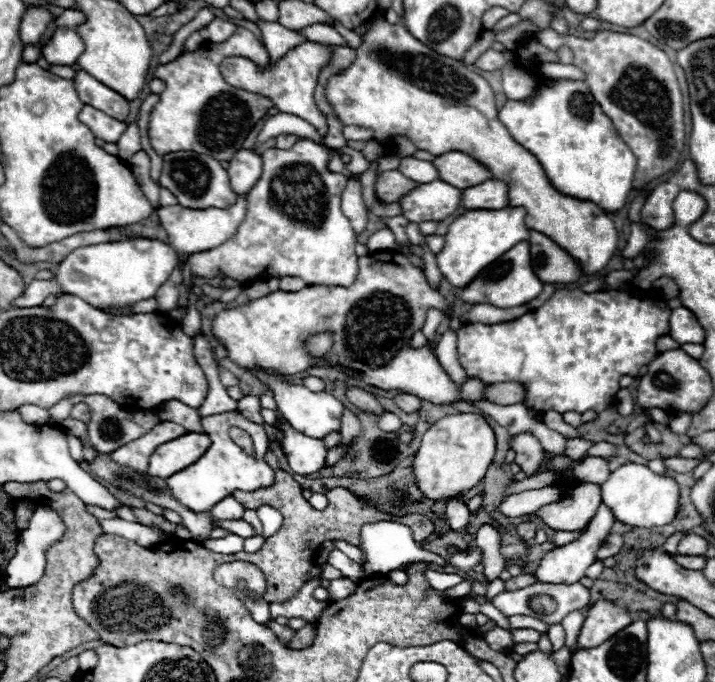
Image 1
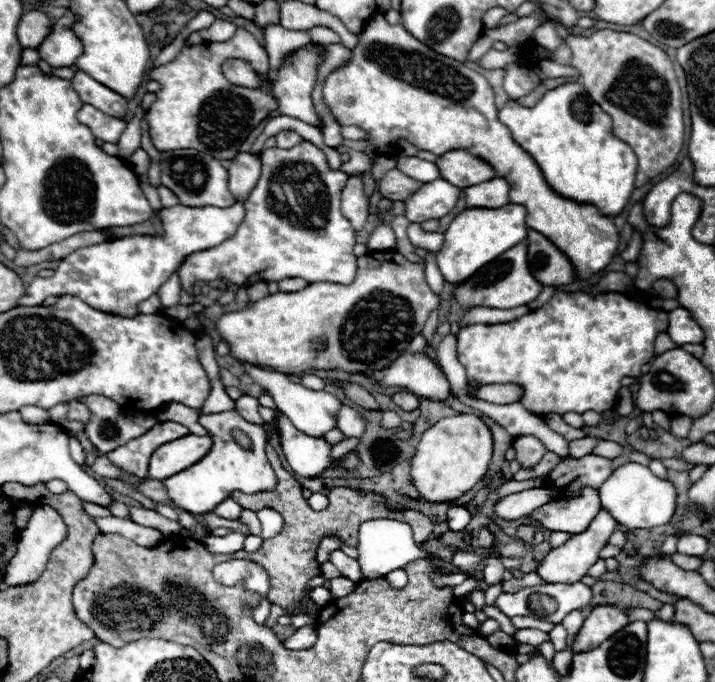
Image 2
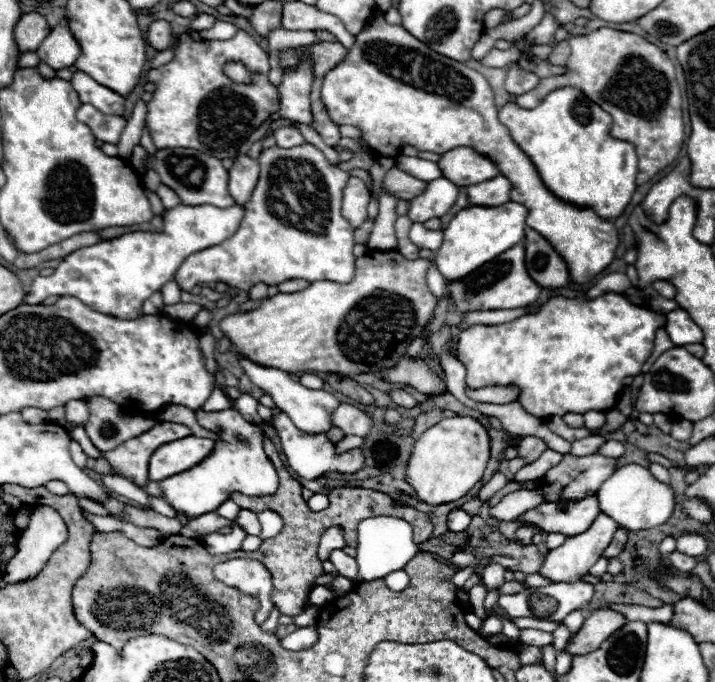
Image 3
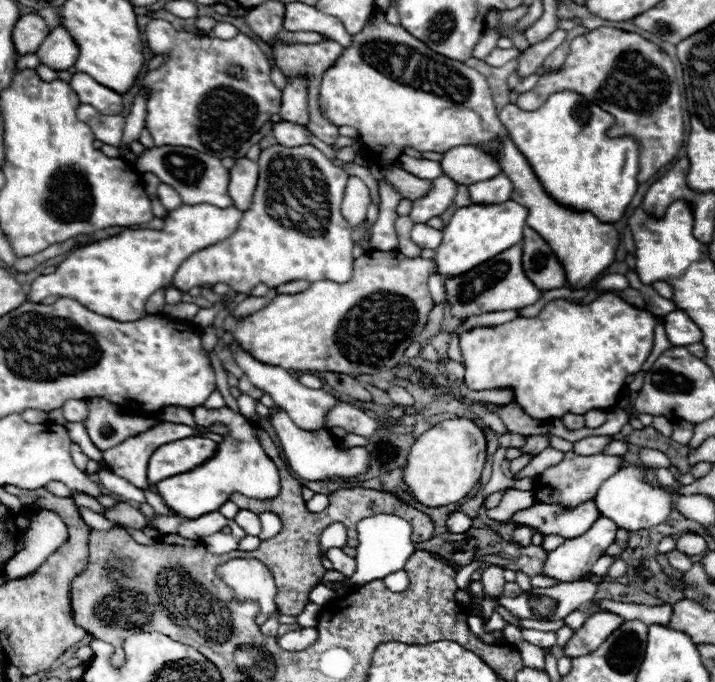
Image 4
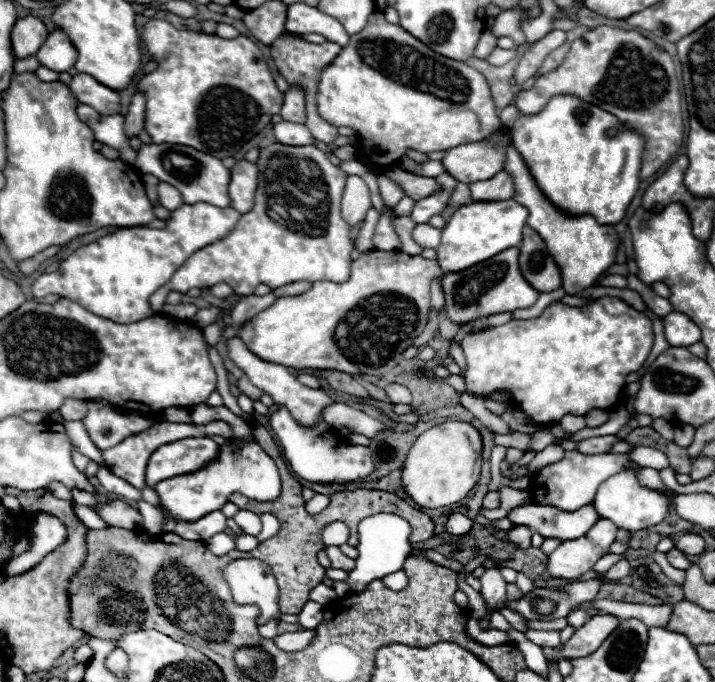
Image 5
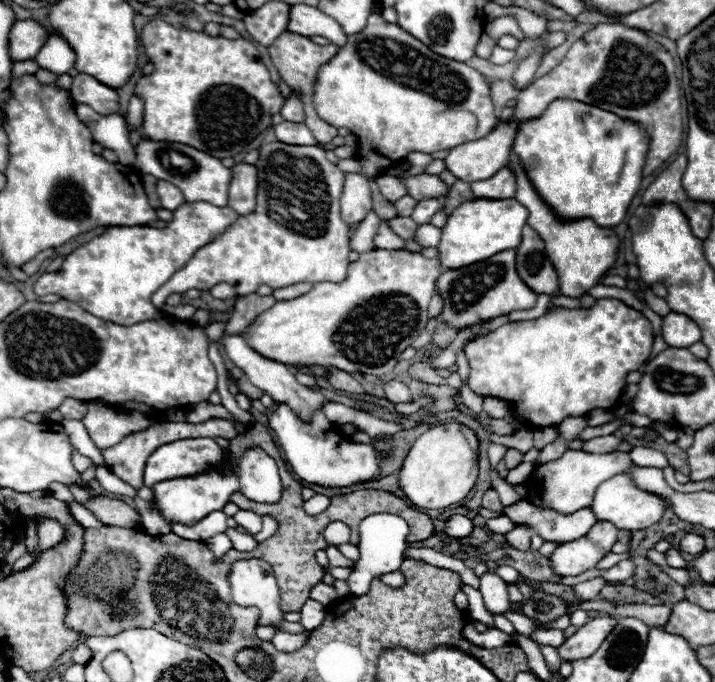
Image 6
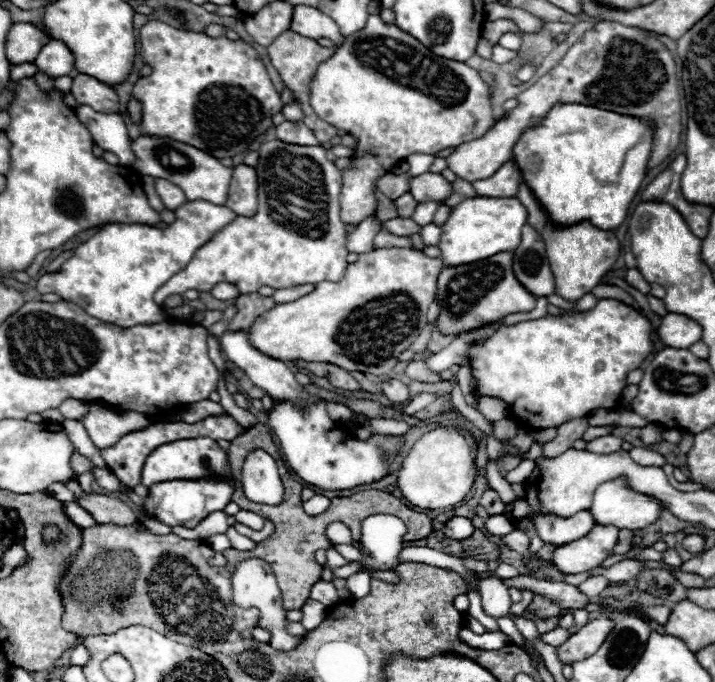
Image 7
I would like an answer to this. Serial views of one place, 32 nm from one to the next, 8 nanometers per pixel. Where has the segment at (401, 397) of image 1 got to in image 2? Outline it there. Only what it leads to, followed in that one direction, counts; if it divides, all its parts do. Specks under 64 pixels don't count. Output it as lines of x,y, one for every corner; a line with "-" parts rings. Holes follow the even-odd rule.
396,392
394,396
392,396
392,400
400,406
400,408
404,408
404,410
414,410
414,408
418,408
420,406
420,400
414,396
414,394
410,394
410,392

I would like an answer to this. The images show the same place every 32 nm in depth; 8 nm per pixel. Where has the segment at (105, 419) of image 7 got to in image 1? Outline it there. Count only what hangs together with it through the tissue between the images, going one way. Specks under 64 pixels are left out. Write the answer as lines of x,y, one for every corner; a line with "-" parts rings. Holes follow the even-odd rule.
90,394
84,396
84,404
88,404
88,408
92,410
92,418
86,424
88,426
88,442
94,446
94,450
98,452
112,452
118,446
124,446
144,434
148,434
156,424
160,424
160,418
152,412
152,410
142,410
142,412
126,412
120,408
120,404
116,404
114,400
110,400
108,396
102,394

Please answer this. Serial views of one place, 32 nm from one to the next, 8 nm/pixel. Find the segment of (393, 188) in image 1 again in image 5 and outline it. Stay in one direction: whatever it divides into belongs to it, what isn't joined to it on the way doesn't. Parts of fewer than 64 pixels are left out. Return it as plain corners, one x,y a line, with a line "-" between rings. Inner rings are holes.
392,166
388,168
388,176
392,180
396,180
404,194
410,196
412,200
420,200
420,198
428,198
432,196
434,192
440,190
440,184
436,182
436,178
428,178
428,176
416,176
416,174
410,174
398,166

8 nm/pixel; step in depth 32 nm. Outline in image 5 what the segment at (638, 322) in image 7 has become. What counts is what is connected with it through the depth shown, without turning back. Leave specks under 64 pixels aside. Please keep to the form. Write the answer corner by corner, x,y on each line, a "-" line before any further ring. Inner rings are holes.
618,298
610,302
592,302
590,306
570,308
558,302
552,302
542,316
532,320
512,320
496,330
476,332
464,338
462,350
468,362
466,386
474,394
506,392
512,404
522,410
532,422
548,426
560,422
562,416
584,416
594,408
610,408
618,402
624,378
630,372
638,372
646,362
654,344
652,322
644,312
636,312

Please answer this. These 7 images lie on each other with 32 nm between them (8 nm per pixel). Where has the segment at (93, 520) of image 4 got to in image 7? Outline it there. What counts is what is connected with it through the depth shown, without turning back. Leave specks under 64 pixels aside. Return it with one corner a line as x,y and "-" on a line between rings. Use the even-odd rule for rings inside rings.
65,502
63,505
66,516
68,516
78,528
94,526
94,518
92,518
92,516
90,516
77,502

